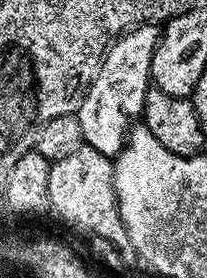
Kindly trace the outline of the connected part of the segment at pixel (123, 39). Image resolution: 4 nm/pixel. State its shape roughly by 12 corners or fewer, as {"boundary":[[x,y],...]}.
{"boundary":[[161,27],[108,47],[75,113],[111,159],[144,113]]}

